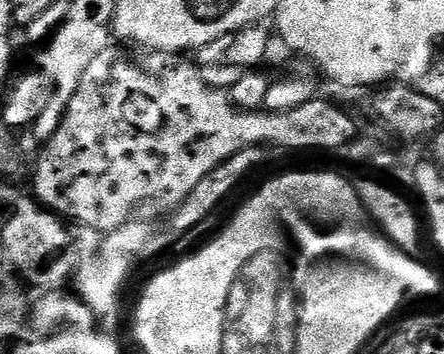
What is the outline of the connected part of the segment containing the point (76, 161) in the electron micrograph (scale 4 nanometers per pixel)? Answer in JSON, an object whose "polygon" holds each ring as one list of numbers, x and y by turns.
{"polygon":[[108,47,89,63,89,71,81,75,81,83,69,103,69,107,63,116,63,122,59,130,54,133,42,146,43,154,39,157,39,162,33,165,33,185,35,181,34,200,38,201,44,209,51,210,52,213,66,219,75,225,84,225,90,229,96,229,100,235,113,233,121,229,123,225,130,223,136,216,138,209,148,209,151,213,170,214,182,201,217,167,221,167,223,161,229,160,233,155,237,155,242,149,254,149,256,147,268,147,276,145,279,149,335,149,342,150,344,145,356,140,355,121,343,109,338,109,335,105,330,105,322,99,314,99,303,106,295,107,284,113,269,113,266,111,256,111,254,113,244,113,232,103,230,96,222,89,215,89,212,85,207,85,205,79,201,79,199,66,194,60,186,61,188,58,174,53,157,53,154,51,131,51,126,53,123,49]]}

